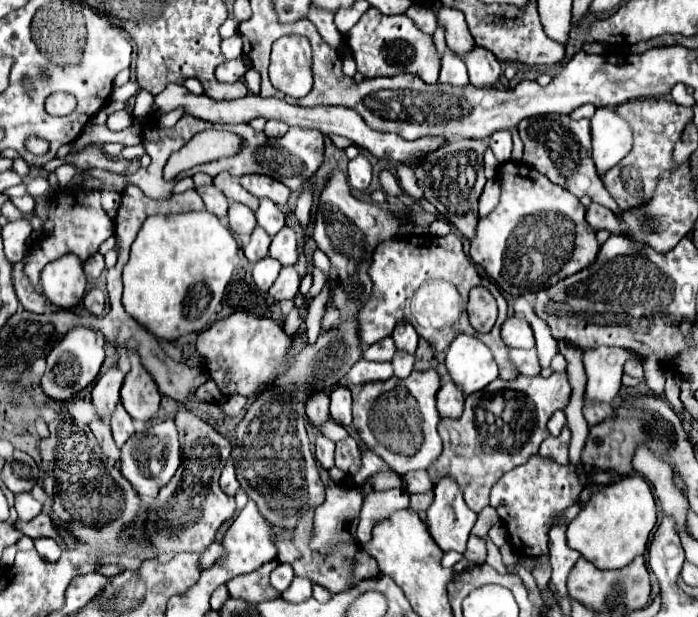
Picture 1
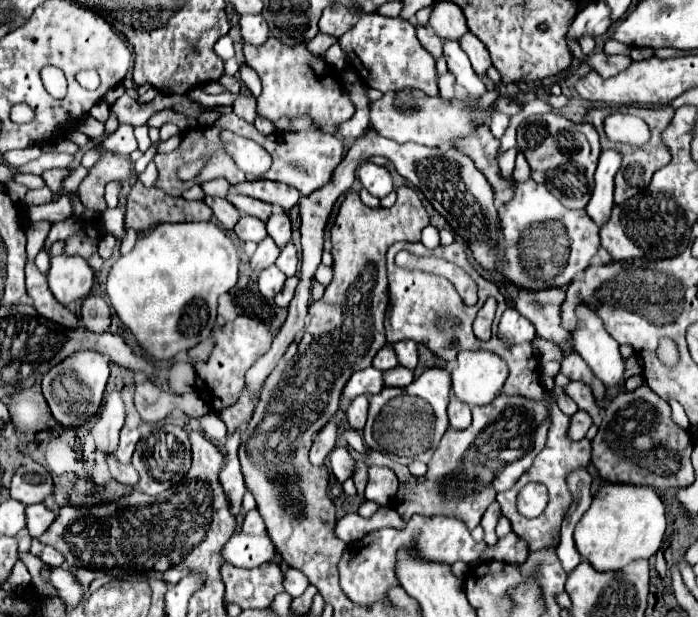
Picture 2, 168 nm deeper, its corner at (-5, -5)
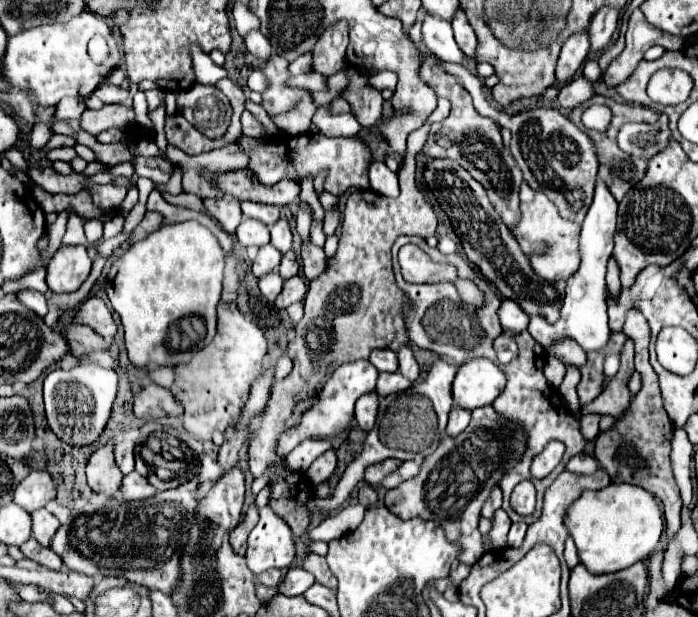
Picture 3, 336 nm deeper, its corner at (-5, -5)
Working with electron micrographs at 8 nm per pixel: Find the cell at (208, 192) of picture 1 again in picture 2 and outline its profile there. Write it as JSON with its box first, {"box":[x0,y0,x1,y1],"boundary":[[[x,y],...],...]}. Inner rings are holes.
{"box":[205,196,241,230],"boundary":[[[205,196],[205,204],[213,210],[215,218],[217,218],[217,220],[223,224],[223,228],[227,228],[227,230],[231,230],[231,228],[239,222],[239,218],[241,218],[239,210],[237,210],[233,204],[229,204],[225,198]]]}

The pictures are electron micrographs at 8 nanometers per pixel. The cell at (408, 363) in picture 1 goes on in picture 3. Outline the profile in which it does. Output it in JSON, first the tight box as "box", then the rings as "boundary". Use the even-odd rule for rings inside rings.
{"box":[377,372,411,396],"boundary":[[[381,372],[379,380],[377,380],[377,394],[379,396],[387,396],[387,394],[397,394],[403,392],[411,386],[411,380],[405,378],[399,372]]]}

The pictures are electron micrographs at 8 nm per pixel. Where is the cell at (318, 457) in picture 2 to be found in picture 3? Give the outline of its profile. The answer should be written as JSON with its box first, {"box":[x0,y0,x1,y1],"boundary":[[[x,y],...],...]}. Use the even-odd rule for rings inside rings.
{"box":[305,450,337,486],"boundary":[[[327,450],[309,466],[309,470],[305,472],[307,480],[311,482],[311,486],[317,486],[319,482],[329,480],[329,476],[335,470],[335,466],[337,466],[337,456],[335,456],[333,450]]]}

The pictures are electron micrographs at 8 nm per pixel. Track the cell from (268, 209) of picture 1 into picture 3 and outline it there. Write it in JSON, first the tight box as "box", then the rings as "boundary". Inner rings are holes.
{"box":[271,216,291,252],"boundary":[[[281,216],[271,228],[271,244],[281,252],[289,252],[291,250],[291,228],[289,228],[289,222],[285,216]]]}

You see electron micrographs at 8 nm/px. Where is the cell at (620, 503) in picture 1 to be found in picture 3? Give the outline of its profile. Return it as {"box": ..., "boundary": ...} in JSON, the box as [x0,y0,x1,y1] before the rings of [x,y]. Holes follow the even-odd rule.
{"box":[567,484,663,574],"boundary":[[[609,484],[597,492],[583,492],[581,498],[569,506],[567,528],[587,570],[607,574],[619,572],[655,552],[663,532],[663,512],[651,492],[633,484]]]}

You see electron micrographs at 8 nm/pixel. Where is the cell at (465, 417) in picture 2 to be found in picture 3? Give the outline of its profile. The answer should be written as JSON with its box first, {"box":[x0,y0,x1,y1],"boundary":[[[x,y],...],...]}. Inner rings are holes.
{"box":[447,406,471,434],"boundary":[[[453,406],[451,414],[449,414],[449,424],[447,424],[447,434],[461,434],[471,420],[471,412],[461,408],[461,406]]]}

